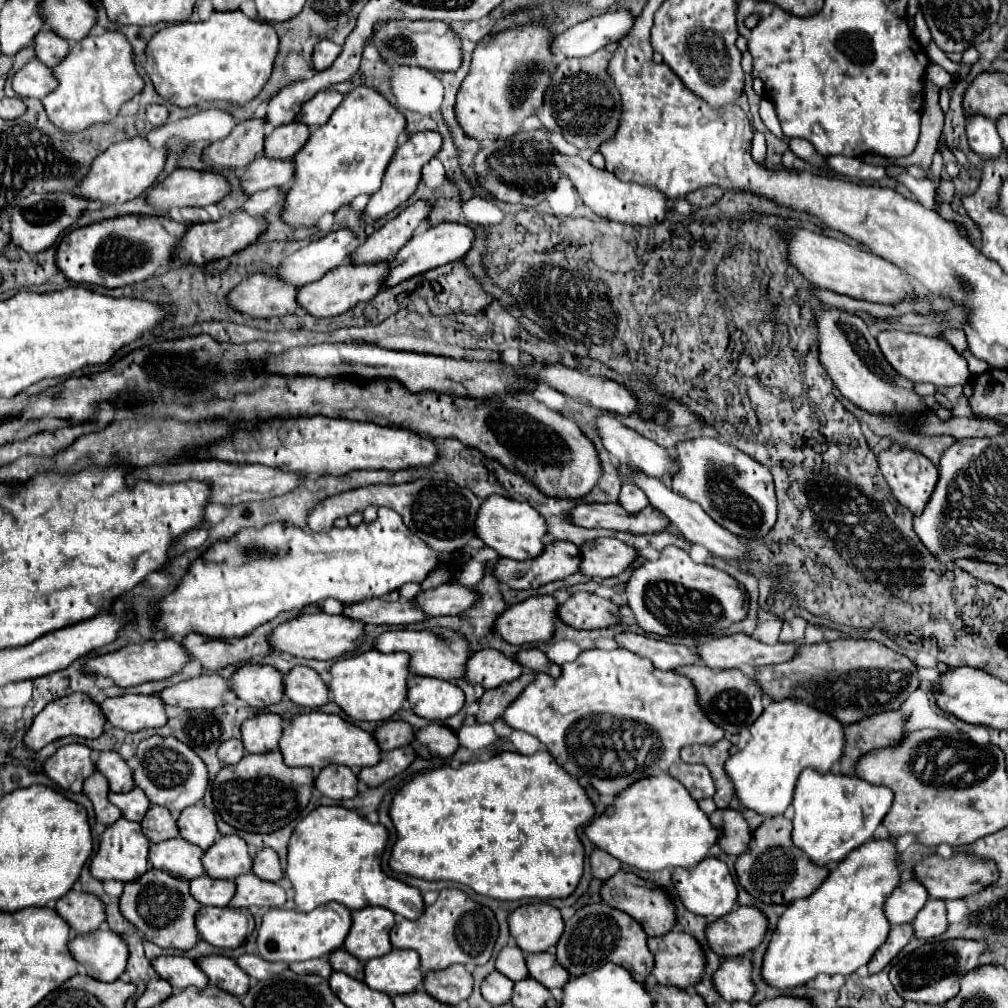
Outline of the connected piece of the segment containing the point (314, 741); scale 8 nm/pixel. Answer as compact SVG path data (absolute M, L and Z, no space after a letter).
M309 712L295 716L283 730L279 748L283 752L283 760L287 766L309 766L321 770L329 764L343 764L351 770L359 772L359 768L379 764L379 744L375 742L375 734L367 732L337 714Z

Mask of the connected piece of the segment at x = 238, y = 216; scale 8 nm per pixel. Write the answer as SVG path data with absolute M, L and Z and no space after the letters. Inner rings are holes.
M239 208L233 214L221 218L219 222L191 224L189 230L187 230L187 234L185 234L185 238L181 240L177 256L181 260L189 260L191 264L203 266L203 264L207 264L211 260L225 258L225 256L241 252L243 248L247 248L249 244L253 244L267 228L269 228L269 222L265 220L265 216L251 216L249 212L245 212L243 208Z

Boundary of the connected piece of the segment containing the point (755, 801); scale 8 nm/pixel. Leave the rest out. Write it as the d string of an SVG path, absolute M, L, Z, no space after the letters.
M785 698L769 704L753 722L747 746L731 754L725 764L735 786L735 794L743 806L757 814L783 814L793 800L793 788L803 768L827 772L841 758L845 746L843 730L845 726L837 718L815 710L797 698Z

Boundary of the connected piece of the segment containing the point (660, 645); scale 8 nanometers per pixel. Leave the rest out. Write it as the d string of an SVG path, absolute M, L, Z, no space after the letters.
M623 632L615 640L621 648L627 648L643 658L649 658L653 666L659 670L675 670L679 666L699 664L699 654L695 654L693 648L687 648L683 644L671 644L665 640L639 636L631 632Z

